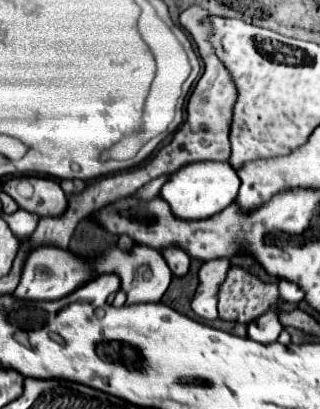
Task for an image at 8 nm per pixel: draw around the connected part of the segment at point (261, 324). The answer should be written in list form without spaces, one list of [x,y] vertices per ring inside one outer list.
[[[268,310],[258,320],[248,324],[248,338],[256,342],[264,342],[264,344],[274,342],[280,332],[282,332],[282,324],[280,324],[280,314],[276,310]]]

